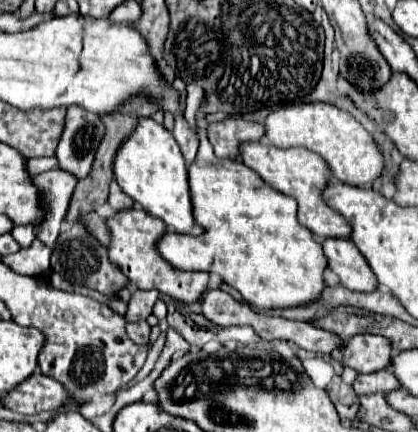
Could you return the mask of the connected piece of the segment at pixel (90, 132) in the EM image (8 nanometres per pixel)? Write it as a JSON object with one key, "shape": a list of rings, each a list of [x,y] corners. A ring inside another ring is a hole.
{"shape":[[[68,107],[64,133],[56,149],[60,167],[74,173],[78,179],[86,177],[92,169],[92,161],[104,131],[106,127],[98,115],[78,107]]]}

